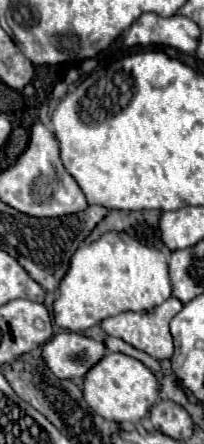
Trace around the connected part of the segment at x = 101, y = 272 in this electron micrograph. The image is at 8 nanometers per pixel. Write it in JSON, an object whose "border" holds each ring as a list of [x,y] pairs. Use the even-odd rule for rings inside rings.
{"border":[[[108,232],[72,256],[72,266],[64,282],[60,282],[58,298],[54,300],[54,322],[64,330],[84,332],[120,312],[148,312],[170,296],[168,256],[124,232]]]}

